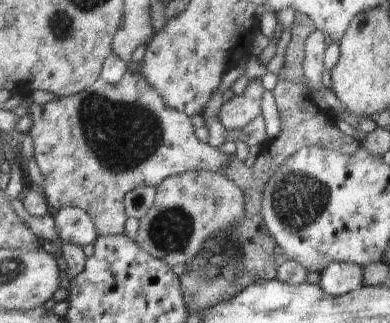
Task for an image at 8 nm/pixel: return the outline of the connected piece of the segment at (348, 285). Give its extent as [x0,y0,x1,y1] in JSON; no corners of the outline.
[318,262,364,296]

